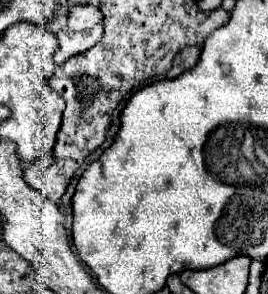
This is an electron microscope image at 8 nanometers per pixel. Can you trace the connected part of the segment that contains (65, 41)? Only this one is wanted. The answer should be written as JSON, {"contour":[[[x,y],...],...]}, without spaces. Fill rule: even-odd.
{"contour":[[[96,24],[96,28],[84,30],[84,32],[70,32],[70,30],[60,30],[56,36],[60,40],[60,48],[54,54],[54,62],[60,66],[64,60],[70,56],[76,56],[88,48],[92,48],[96,42],[100,42],[104,34],[104,24]]]}

